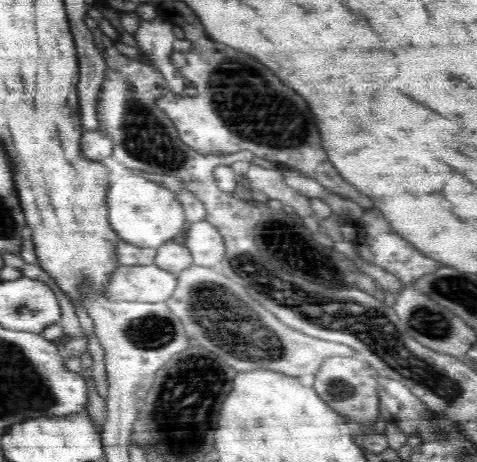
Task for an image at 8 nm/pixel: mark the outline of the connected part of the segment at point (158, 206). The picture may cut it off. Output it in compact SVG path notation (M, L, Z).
M114 160L108 161L111 183L108 186L108 221L121 239L136 246L157 249L165 242L182 238L189 222L182 203L169 188L146 180Z

